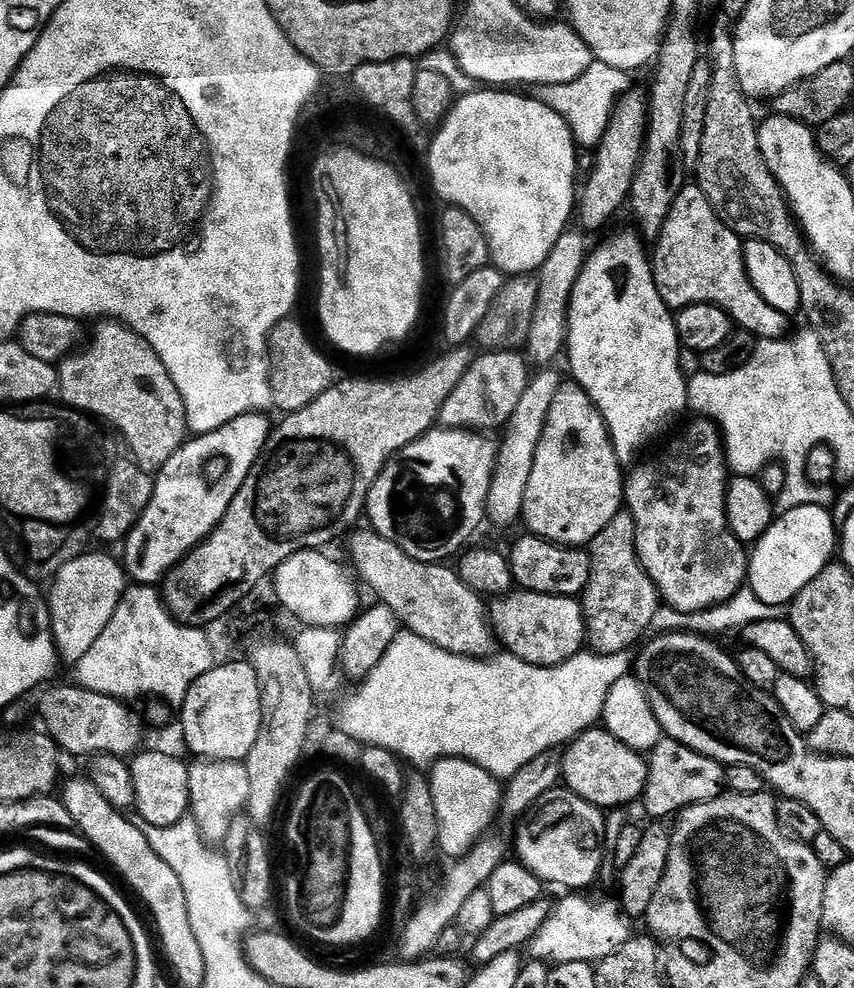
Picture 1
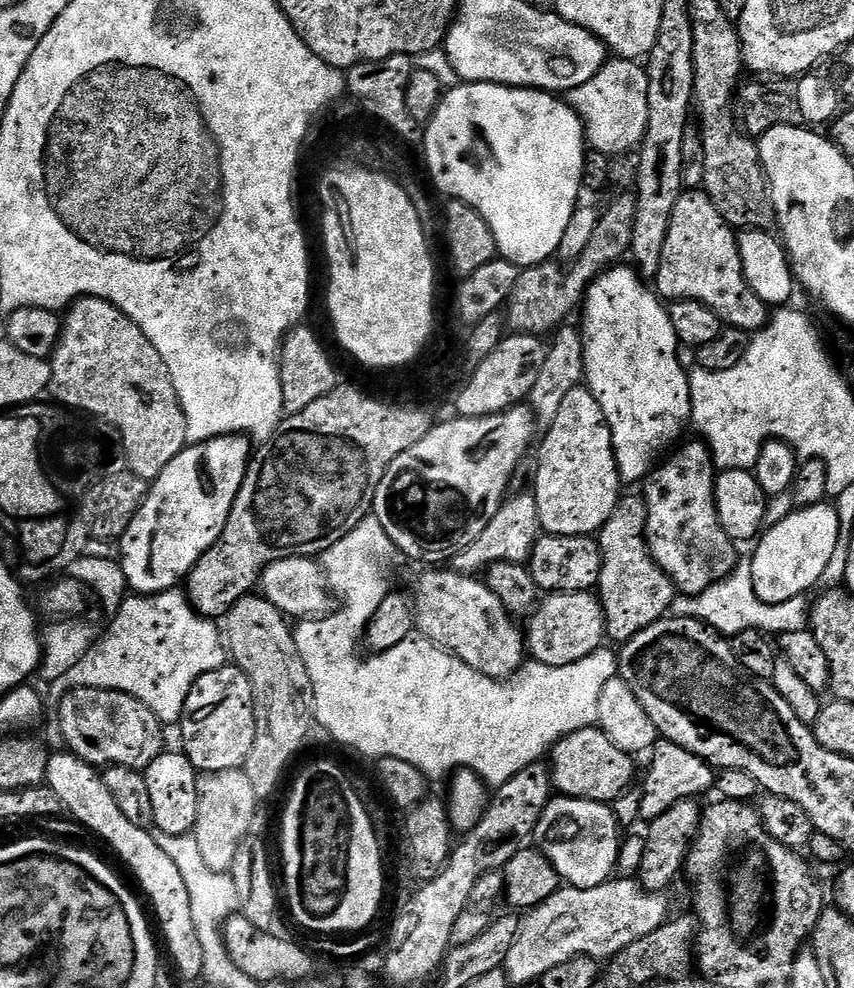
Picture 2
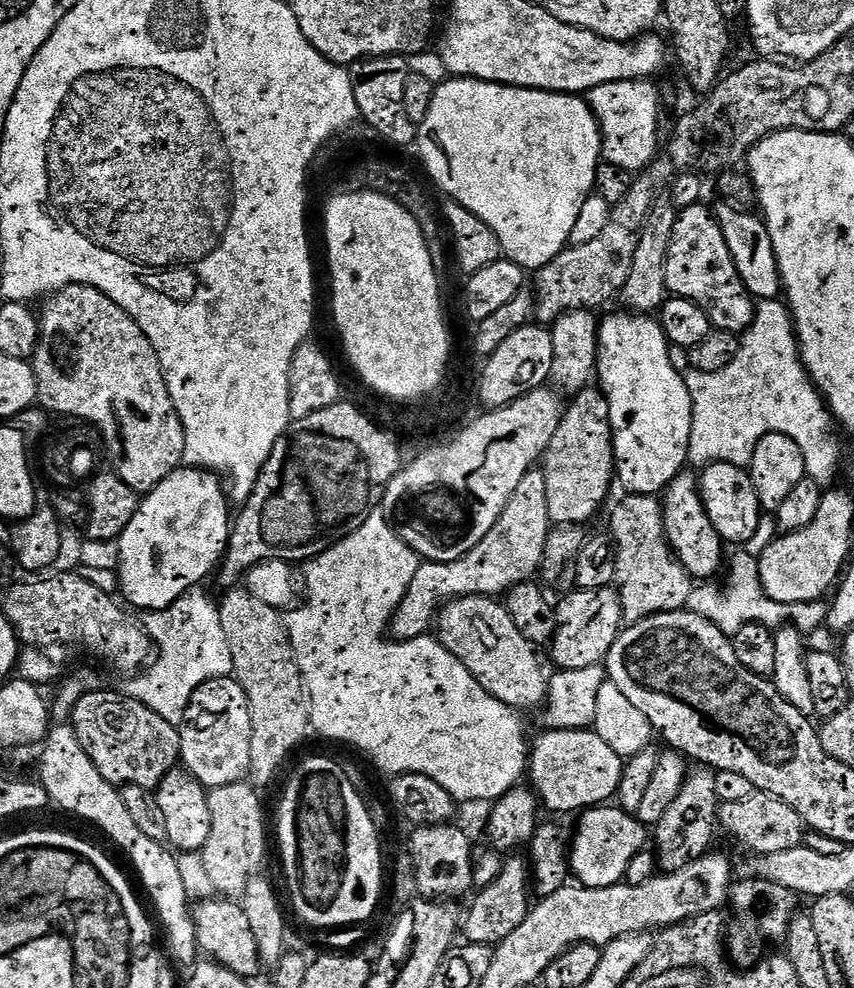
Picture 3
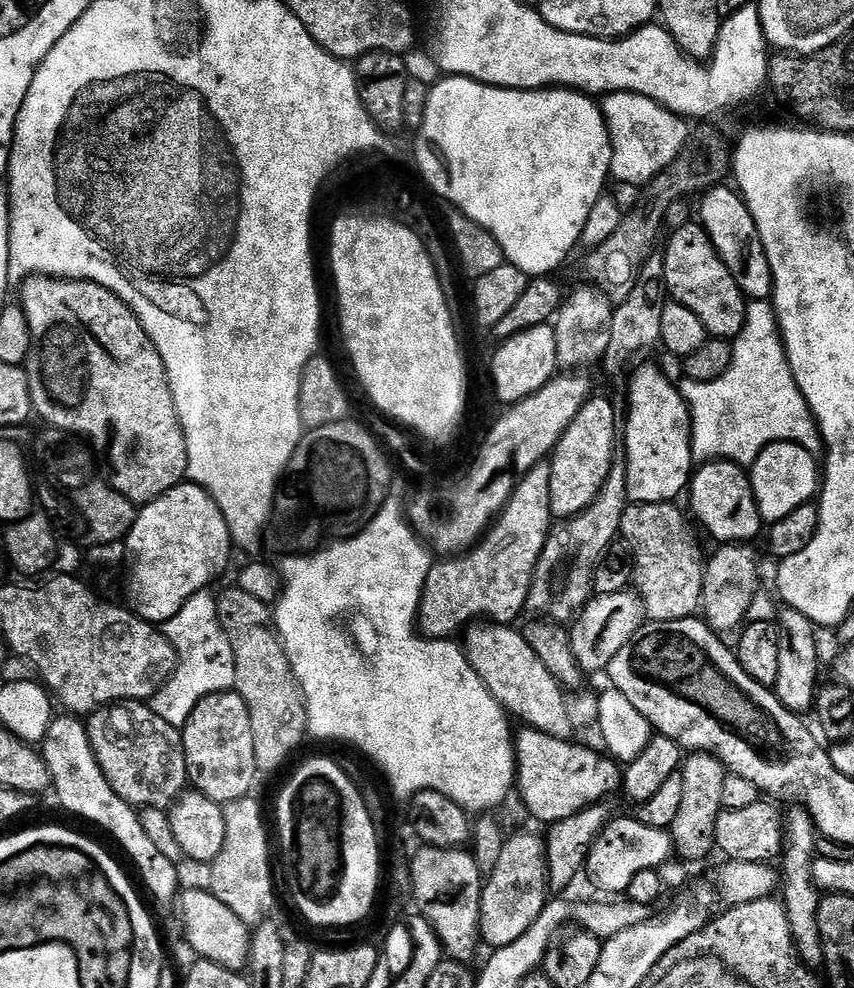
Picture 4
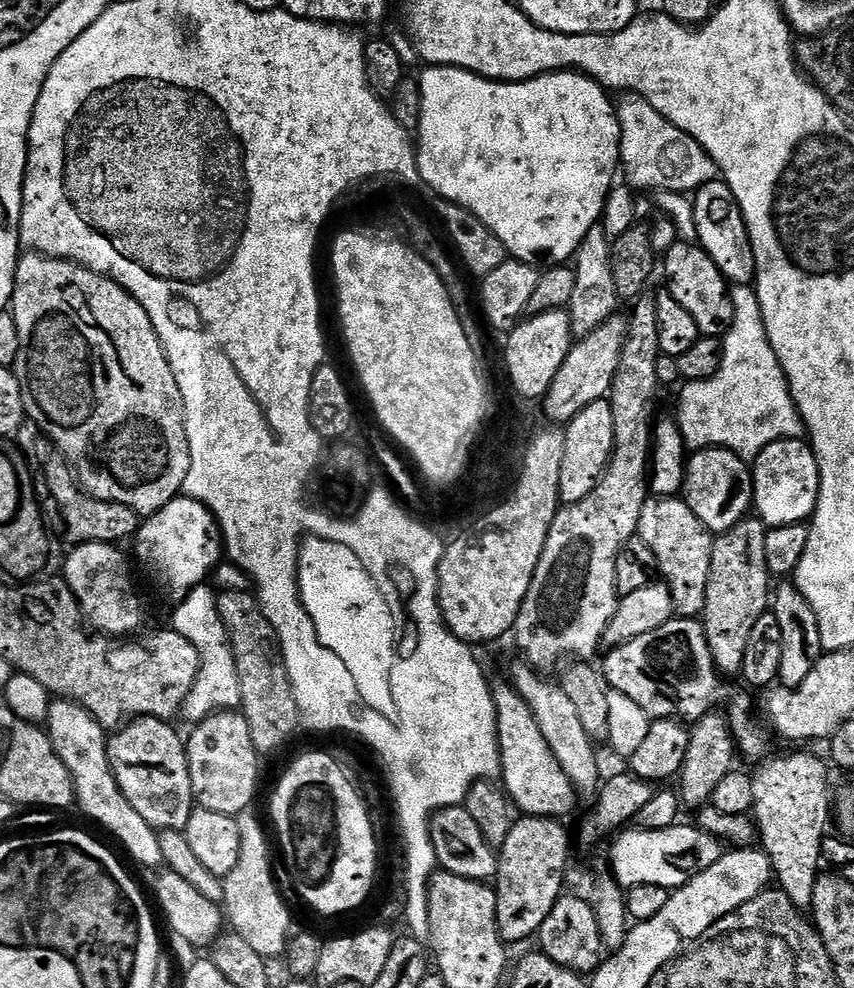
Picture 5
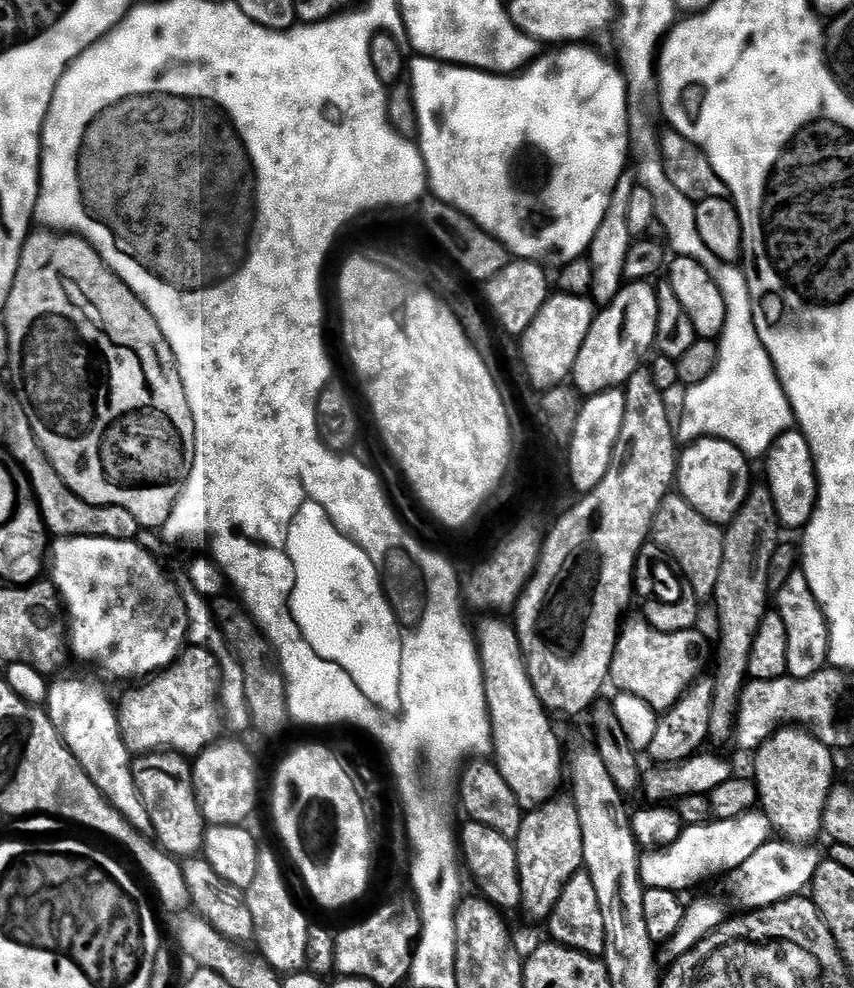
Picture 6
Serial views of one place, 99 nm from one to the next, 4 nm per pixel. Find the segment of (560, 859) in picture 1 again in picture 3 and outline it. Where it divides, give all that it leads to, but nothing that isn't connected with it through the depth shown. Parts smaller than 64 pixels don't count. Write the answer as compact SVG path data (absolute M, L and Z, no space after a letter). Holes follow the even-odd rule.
M597 806L579 817L576 837L570 840L570 872L585 888L609 888L621 883L634 854L645 851L645 825L619 806Z

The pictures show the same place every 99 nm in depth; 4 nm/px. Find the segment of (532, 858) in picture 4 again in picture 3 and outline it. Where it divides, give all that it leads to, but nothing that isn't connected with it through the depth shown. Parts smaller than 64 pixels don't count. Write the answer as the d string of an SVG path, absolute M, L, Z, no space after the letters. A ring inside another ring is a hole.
M520 854L513 860L505 859L500 866L498 878L490 882L485 888L475 894L476 901L469 908L468 913L462 916L462 936L470 944L487 944L495 946L503 942L507 936L514 934L518 926L527 918L530 911L528 896L530 897L530 868Z

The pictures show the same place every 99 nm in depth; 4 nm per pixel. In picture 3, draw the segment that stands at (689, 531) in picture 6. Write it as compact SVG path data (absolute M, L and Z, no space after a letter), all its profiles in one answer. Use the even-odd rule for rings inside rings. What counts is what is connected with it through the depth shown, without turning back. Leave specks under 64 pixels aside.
M631 494L623 498L625 500L612 512L610 537L616 564L614 584L618 589L623 619L639 622L660 612L681 611L692 594L694 581L668 546L661 501L656 496Z

